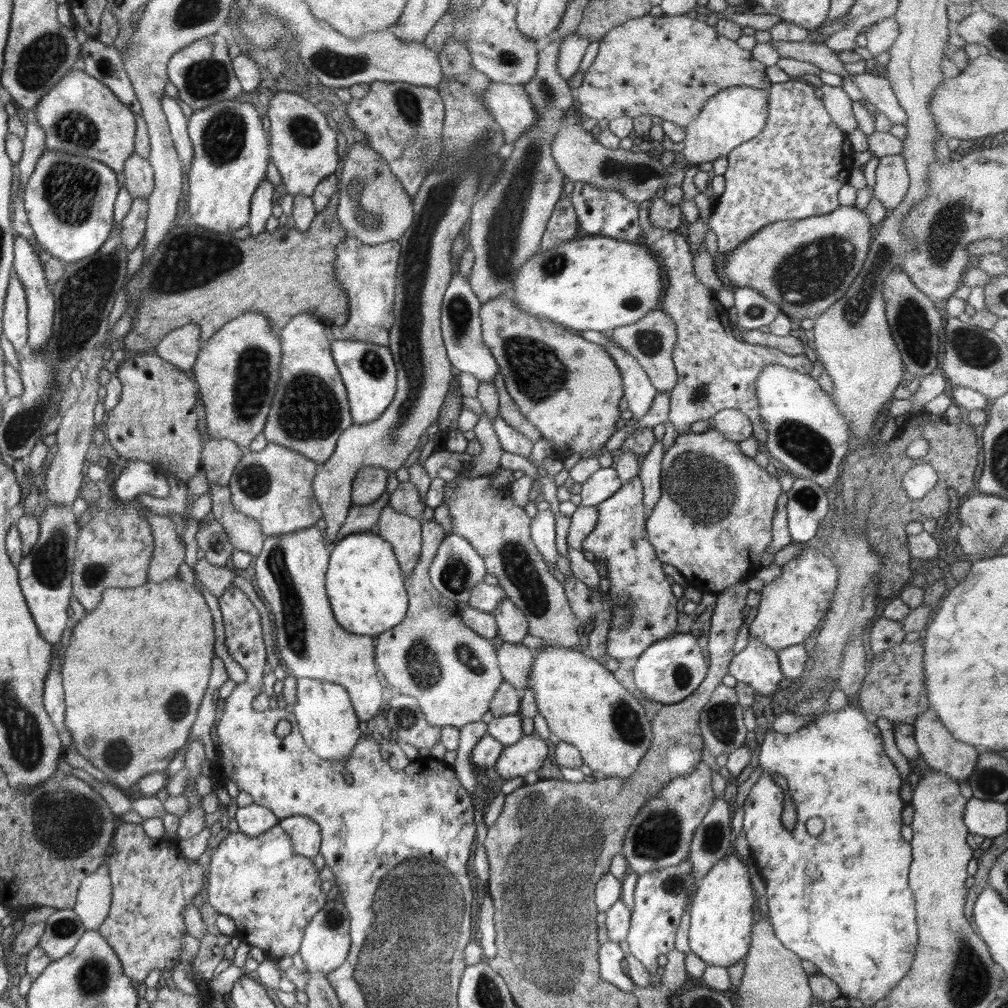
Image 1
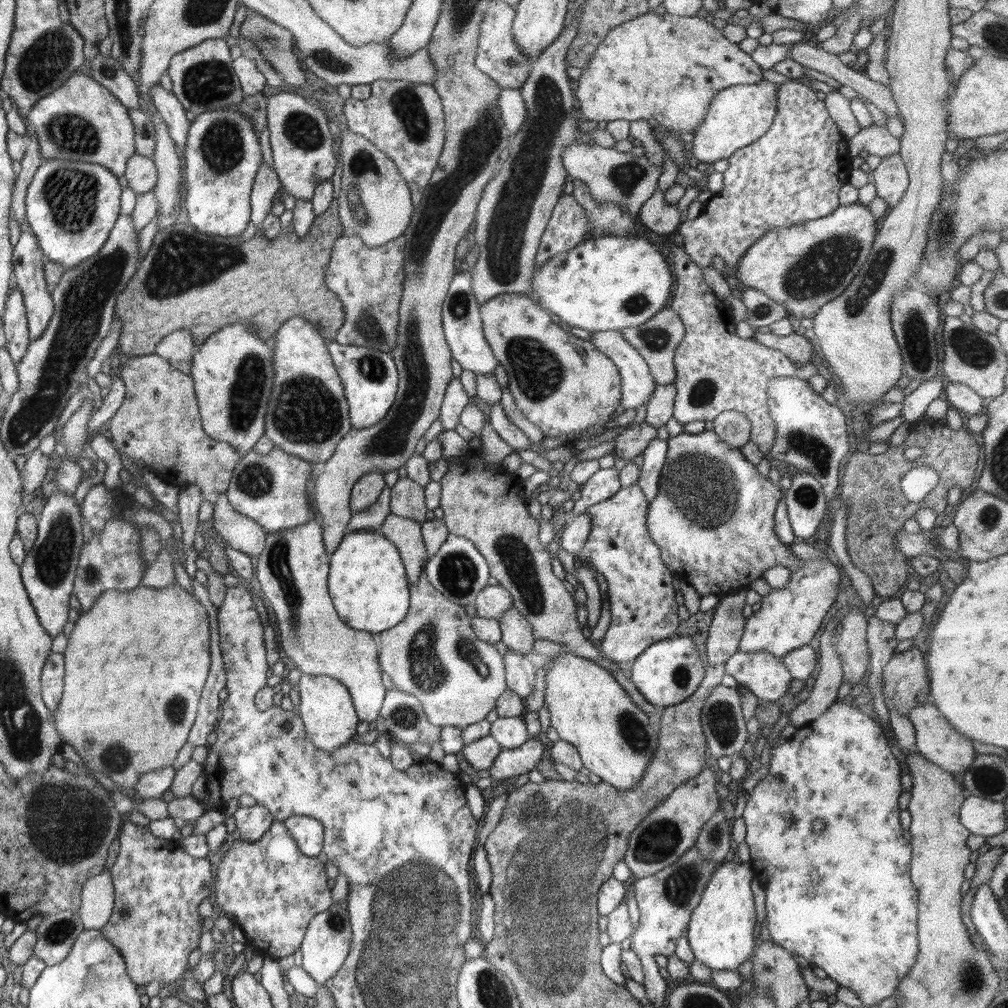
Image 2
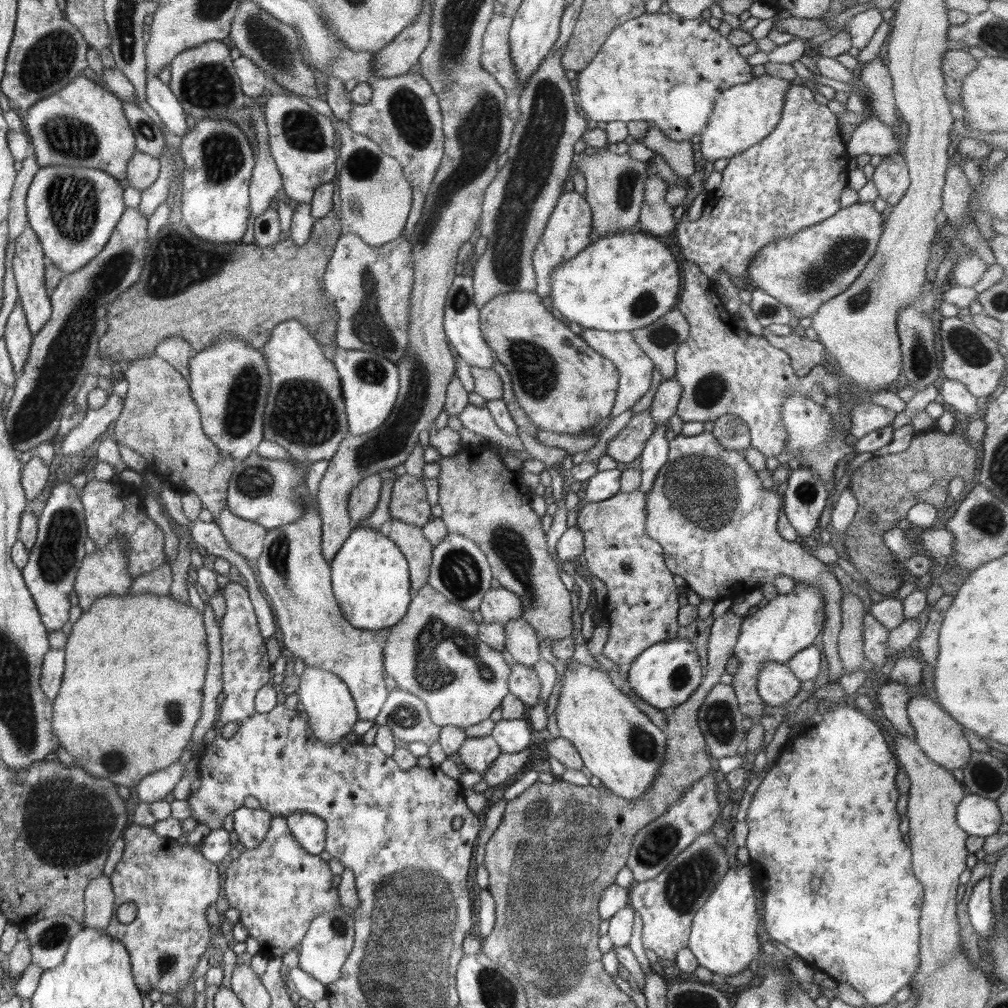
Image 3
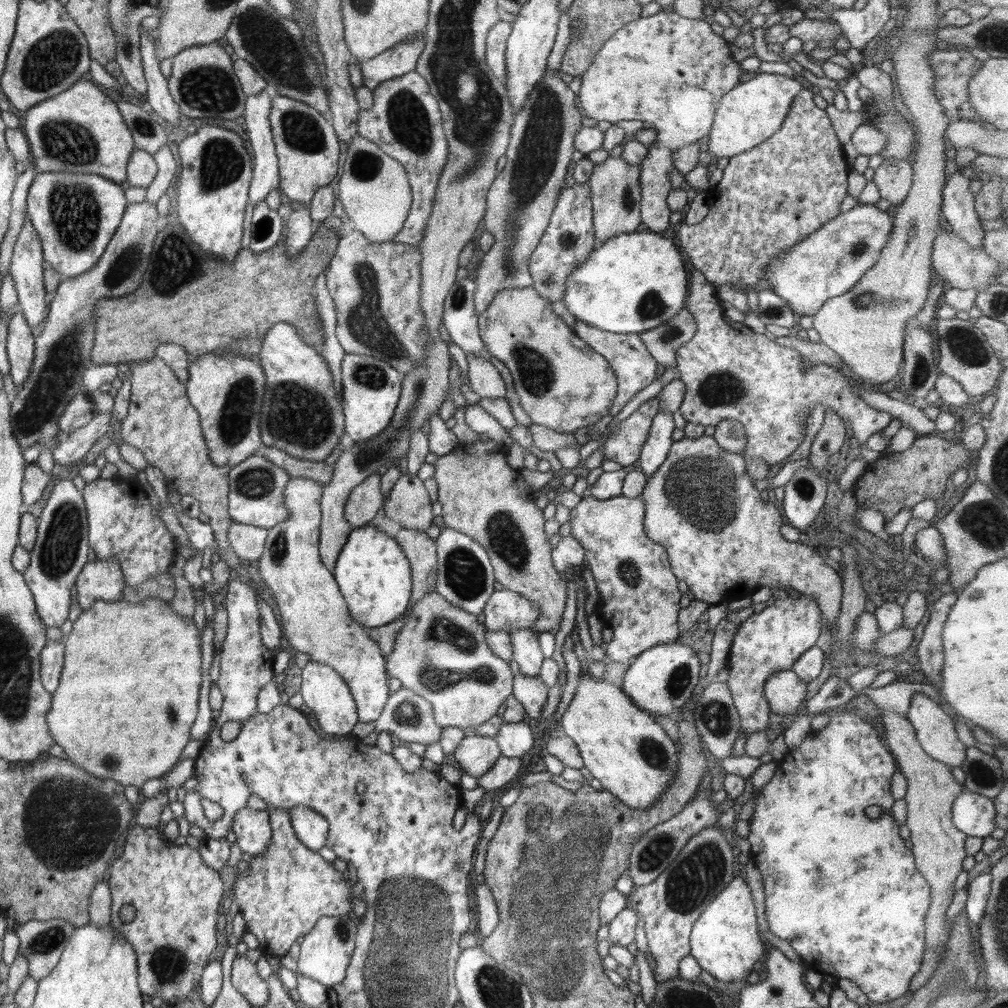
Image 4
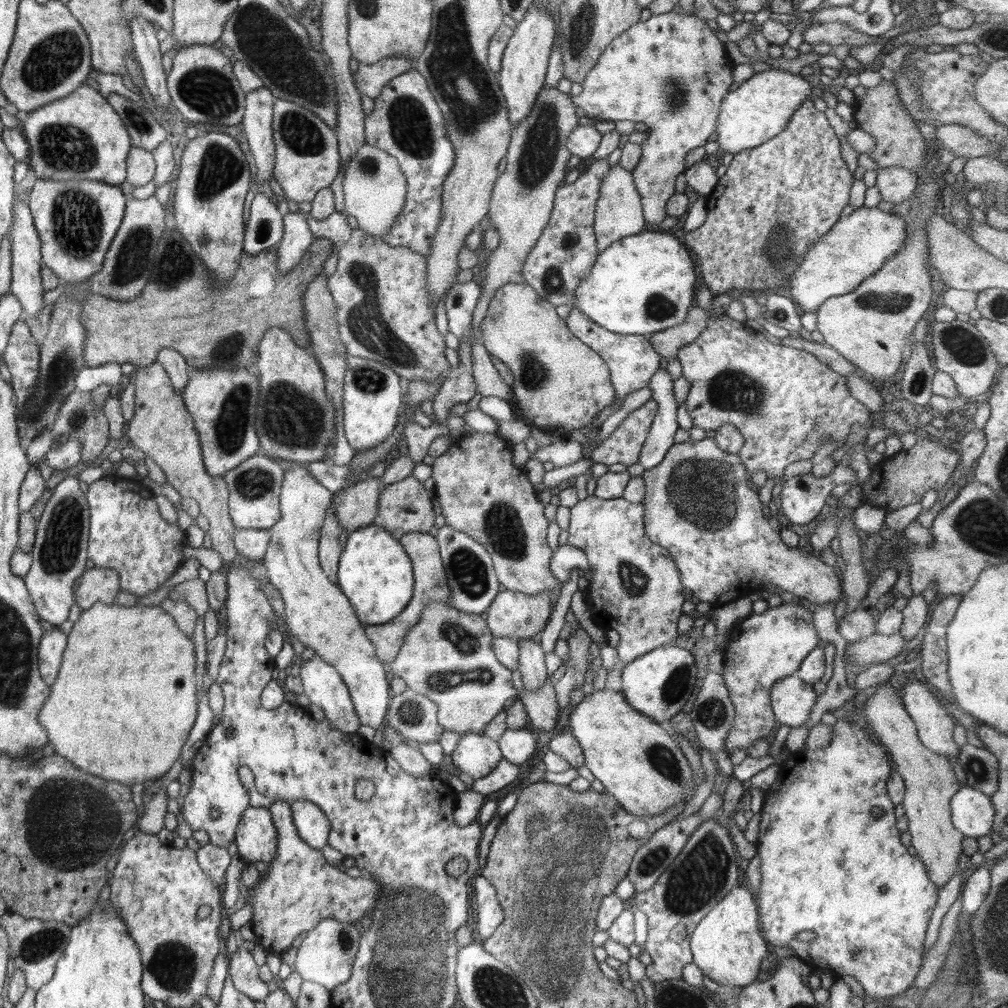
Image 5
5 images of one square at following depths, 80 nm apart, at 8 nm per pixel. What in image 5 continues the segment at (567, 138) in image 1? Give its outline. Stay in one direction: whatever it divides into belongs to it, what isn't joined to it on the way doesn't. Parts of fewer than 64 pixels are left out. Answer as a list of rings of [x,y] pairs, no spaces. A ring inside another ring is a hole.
[[[620,164],[610,167],[610,173],[602,179],[599,188],[598,202],[596,203],[593,230],[595,233],[596,250],[600,253],[623,237],[643,232],[645,220],[641,205],[641,196],[635,187],[632,172],[624,170]]]

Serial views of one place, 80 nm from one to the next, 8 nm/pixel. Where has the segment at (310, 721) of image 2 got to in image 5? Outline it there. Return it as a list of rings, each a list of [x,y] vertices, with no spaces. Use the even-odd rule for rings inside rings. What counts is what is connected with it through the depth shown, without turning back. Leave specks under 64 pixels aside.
[[[318,656],[310,660],[301,662],[300,678],[303,684],[303,693],[308,696],[311,704],[322,708],[325,719],[332,728],[343,733],[356,733],[359,726],[358,715],[346,686],[340,673],[330,666],[326,661],[322,661]]]

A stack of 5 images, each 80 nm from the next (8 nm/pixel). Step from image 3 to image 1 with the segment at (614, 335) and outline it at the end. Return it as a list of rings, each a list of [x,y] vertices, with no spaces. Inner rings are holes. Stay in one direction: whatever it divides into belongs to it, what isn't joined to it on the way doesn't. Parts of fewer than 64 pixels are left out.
[[[610,338],[605,349],[621,372],[623,396],[628,402],[628,409],[633,412],[633,418],[641,419],[651,407],[656,388],[648,380],[642,365],[614,339]]]

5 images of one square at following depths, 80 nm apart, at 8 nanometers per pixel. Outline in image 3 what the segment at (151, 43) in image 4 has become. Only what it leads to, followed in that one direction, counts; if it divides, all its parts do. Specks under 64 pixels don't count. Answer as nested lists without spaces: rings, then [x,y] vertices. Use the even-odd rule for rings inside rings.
[[[148,75],[146,102],[161,119],[161,127],[183,139],[189,131],[186,113],[171,88],[160,81],[158,75]]]

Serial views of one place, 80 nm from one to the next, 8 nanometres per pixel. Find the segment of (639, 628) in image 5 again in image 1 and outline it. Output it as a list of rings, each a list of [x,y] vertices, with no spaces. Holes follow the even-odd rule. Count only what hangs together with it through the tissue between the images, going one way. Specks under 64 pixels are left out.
[[[639,476],[622,484],[609,499],[595,506],[599,519],[583,542],[583,550],[592,552],[598,560],[607,562],[609,592],[610,597],[616,600],[616,608],[612,614],[612,627],[606,649],[608,655],[618,661],[638,659],[654,642],[668,639],[677,630],[677,599],[670,586],[671,579],[662,569],[662,563],[647,539],[643,496]],[[626,603],[632,606],[622,608]]]

